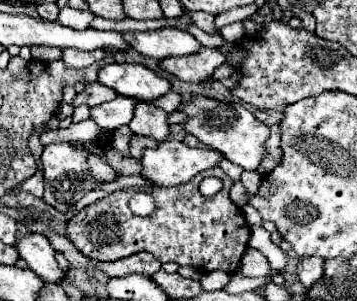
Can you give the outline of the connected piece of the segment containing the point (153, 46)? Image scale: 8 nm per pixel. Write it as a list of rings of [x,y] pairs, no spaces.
[[[162,27],[156,31],[128,31],[124,37],[138,53],[154,59],[192,55],[202,49],[194,35],[172,27]]]

